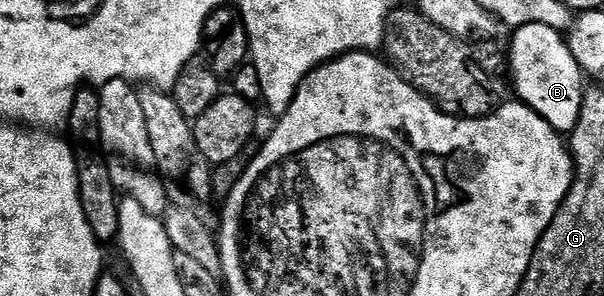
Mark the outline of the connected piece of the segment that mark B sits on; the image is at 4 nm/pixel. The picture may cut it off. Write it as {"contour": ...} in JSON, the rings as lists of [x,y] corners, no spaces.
{"contour":[[[546,24],[518,26],[513,34],[516,35],[512,38],[512,47],[507,47],[506,61],[515,97],[538,112],[555,130],[571,132],[580,119],[586,83],[565,35],[554,28],[546,28]]]}

